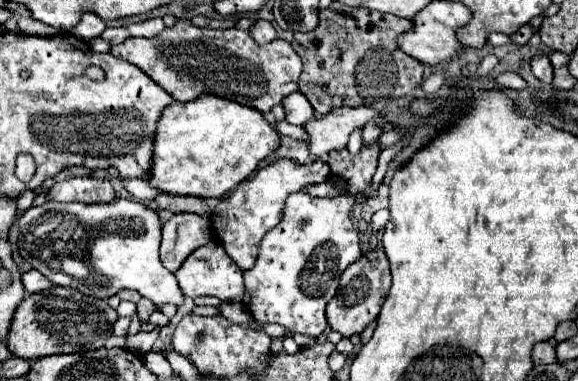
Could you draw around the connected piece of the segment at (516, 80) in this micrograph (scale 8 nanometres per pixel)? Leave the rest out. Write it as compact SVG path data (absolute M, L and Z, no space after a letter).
M505 72L496 77L500 87L506 89L523 90L528 88L526 81L516 73Z

